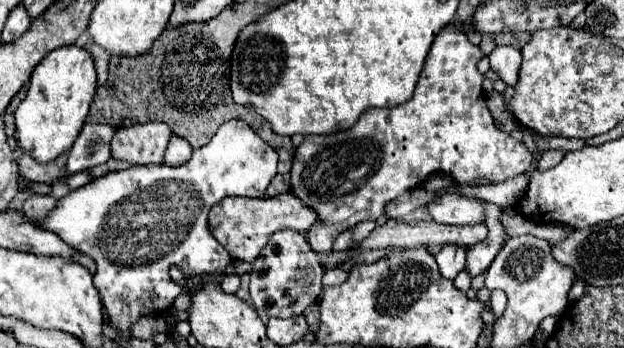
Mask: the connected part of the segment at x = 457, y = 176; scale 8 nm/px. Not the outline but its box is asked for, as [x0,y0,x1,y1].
[291,25,533,253]

